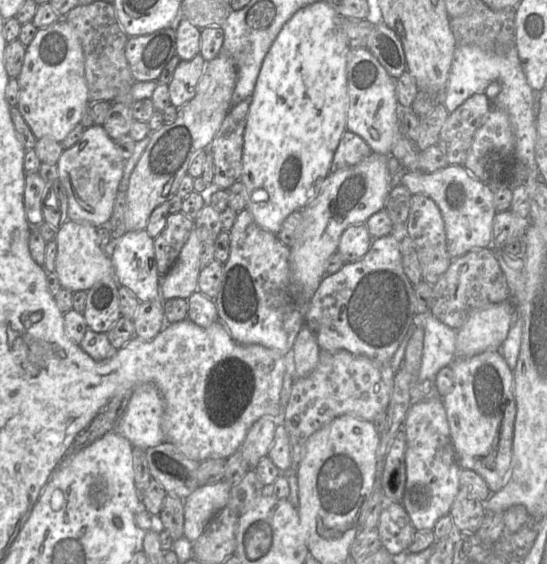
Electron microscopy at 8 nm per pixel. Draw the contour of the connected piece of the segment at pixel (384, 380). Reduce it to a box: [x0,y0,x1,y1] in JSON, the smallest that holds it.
[281,349,395,471]

